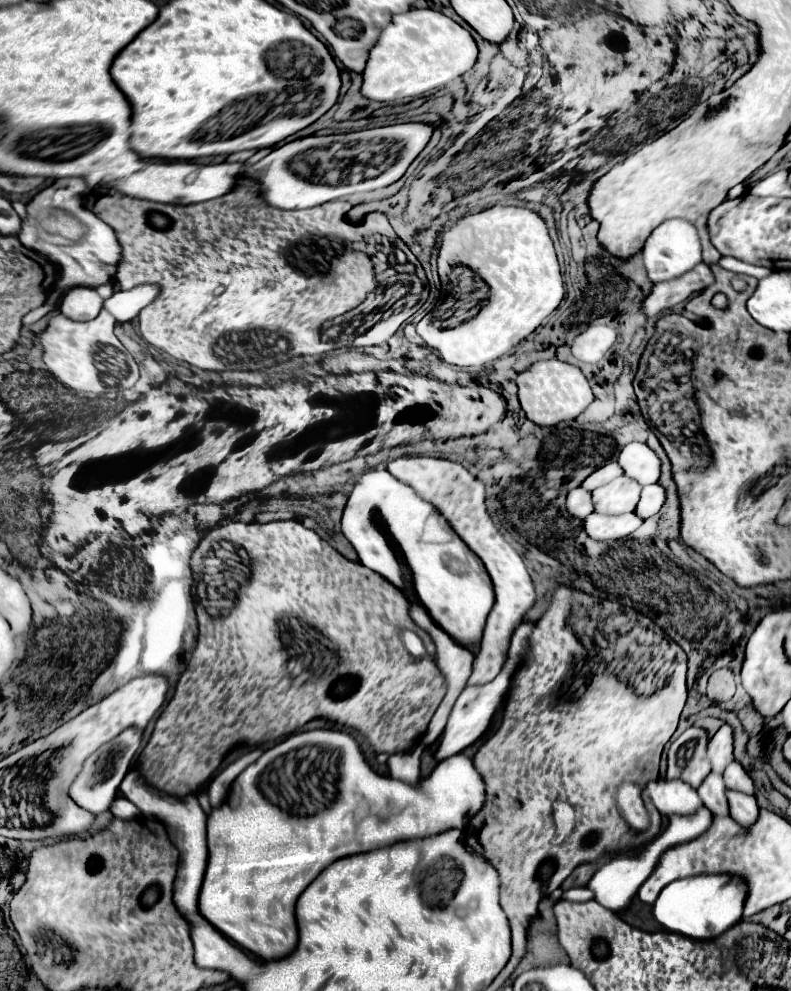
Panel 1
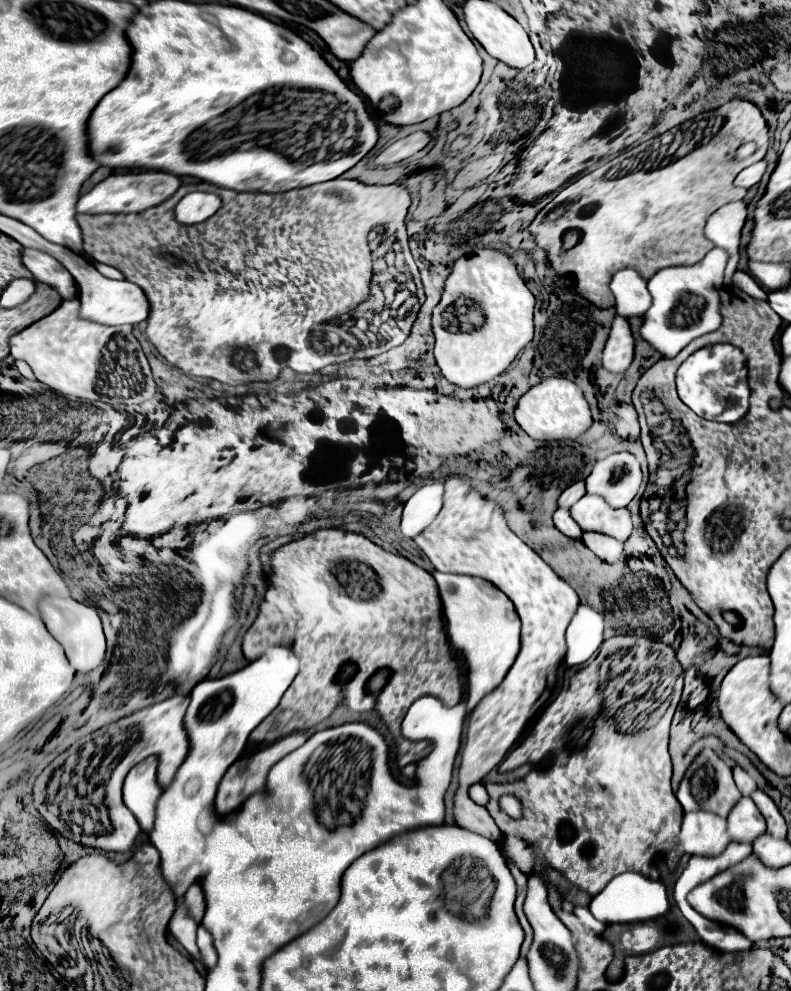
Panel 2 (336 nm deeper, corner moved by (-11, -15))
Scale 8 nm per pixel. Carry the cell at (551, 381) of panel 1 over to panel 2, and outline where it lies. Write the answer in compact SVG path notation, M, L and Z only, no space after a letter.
M545 378L519 398L515 420L533 440L575 440L591 426L591 410L575 382L567 378Z

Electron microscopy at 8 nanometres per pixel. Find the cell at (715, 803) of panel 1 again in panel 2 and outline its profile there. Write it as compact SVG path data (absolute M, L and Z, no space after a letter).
M743 796L733 806L733 810L729 812L729 818L727 818L727 826L729 826L729 834L735 842L747 842L747 844L753 844L753 840L759 838L761 834L765 834L765 830L767 830L761 812L753 804L753 800L747 796Z

